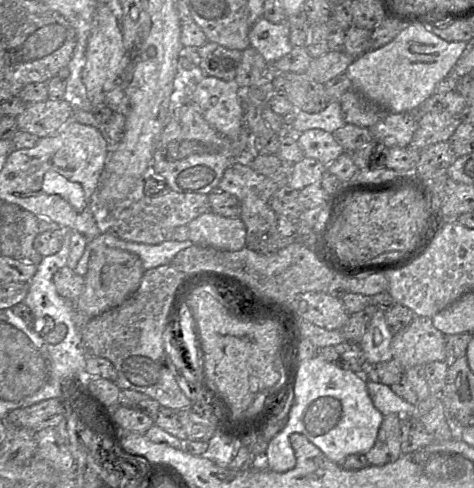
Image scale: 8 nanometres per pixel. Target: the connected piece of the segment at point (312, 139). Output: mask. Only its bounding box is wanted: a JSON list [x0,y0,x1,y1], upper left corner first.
[298,129,346,165]

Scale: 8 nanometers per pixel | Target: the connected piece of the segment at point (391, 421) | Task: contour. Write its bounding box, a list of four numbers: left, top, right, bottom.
[365,414,401,466]

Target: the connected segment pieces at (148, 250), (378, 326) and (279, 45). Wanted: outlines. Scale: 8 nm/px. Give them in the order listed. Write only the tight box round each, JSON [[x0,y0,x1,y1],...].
[[101,231,193,270],[359,312,393,364],[249,17,293,64]]

